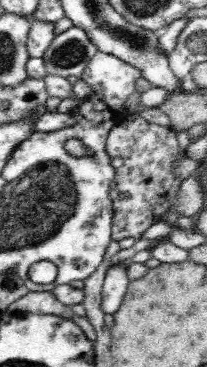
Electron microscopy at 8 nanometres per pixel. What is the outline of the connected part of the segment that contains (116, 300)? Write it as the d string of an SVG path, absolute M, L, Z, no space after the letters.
M115 263L108 267L104 277L102 298L102 309L104 313L116 312L120 304L124 302L124 296L130 280L126 275L129 263Z

